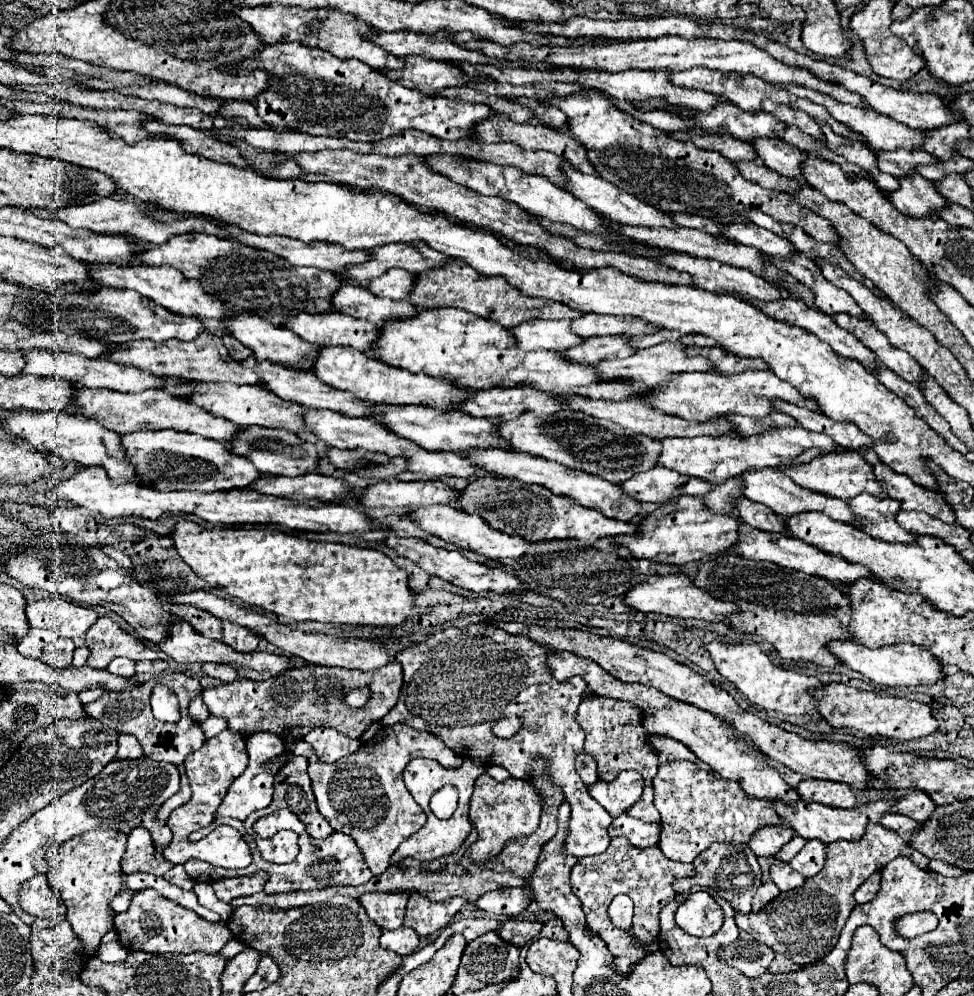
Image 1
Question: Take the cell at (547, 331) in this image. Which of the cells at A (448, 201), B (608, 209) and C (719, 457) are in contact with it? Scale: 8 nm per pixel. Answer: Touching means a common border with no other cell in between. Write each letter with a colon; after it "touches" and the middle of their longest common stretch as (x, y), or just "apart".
A: apart
B: apart
C: apart

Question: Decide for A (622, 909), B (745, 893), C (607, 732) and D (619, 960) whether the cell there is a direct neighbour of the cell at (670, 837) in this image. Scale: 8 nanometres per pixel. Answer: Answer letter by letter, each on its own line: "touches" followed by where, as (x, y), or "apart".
A: apart
B: touches (718, 842)
C: touches (653, 777)
D: touches (671, 859)

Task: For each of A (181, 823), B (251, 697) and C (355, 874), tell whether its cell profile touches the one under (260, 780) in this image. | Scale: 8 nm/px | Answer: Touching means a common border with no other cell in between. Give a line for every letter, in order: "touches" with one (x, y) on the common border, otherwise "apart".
A: touches (237, 777)
B: touches (267, 731)
C: touches (230, 817)

